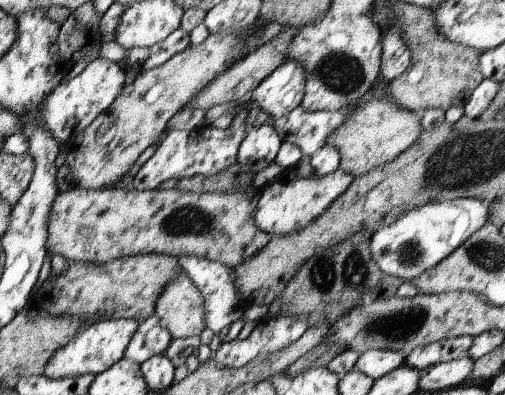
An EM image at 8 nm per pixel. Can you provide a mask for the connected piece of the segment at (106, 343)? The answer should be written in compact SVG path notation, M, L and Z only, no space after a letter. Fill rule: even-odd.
M109 319L90 324L80 329L67 345L64 345L48 361L44 374L50 379L64 379L65 377L80 377L84 374L94 375L110 369L120 359L124 358L132 337L139 329L136 319Z

